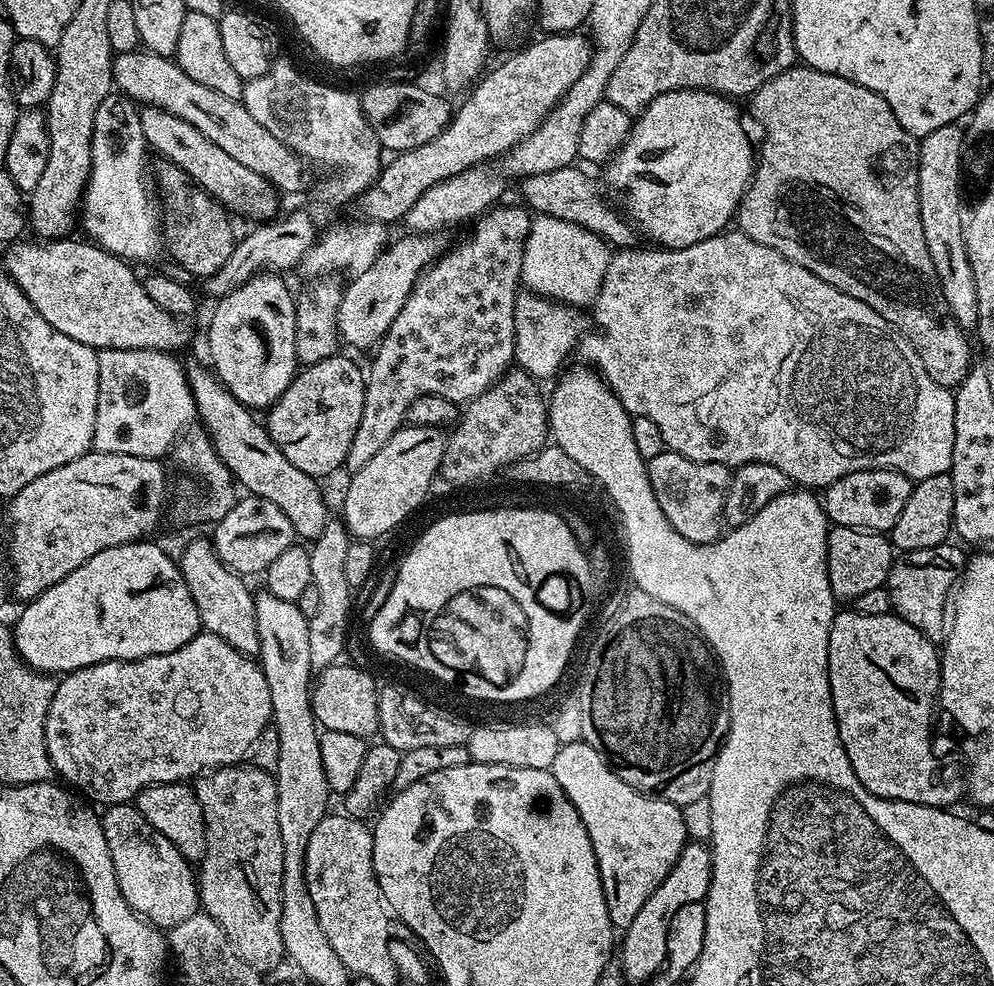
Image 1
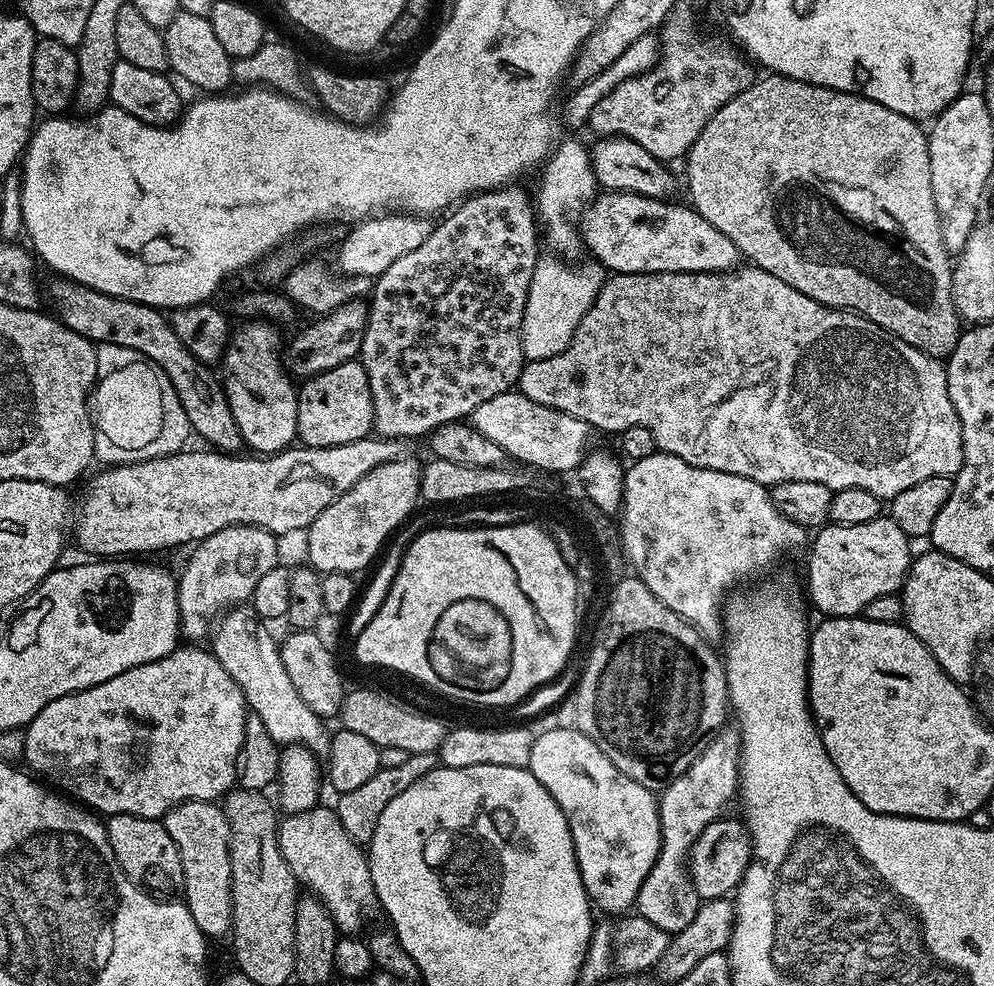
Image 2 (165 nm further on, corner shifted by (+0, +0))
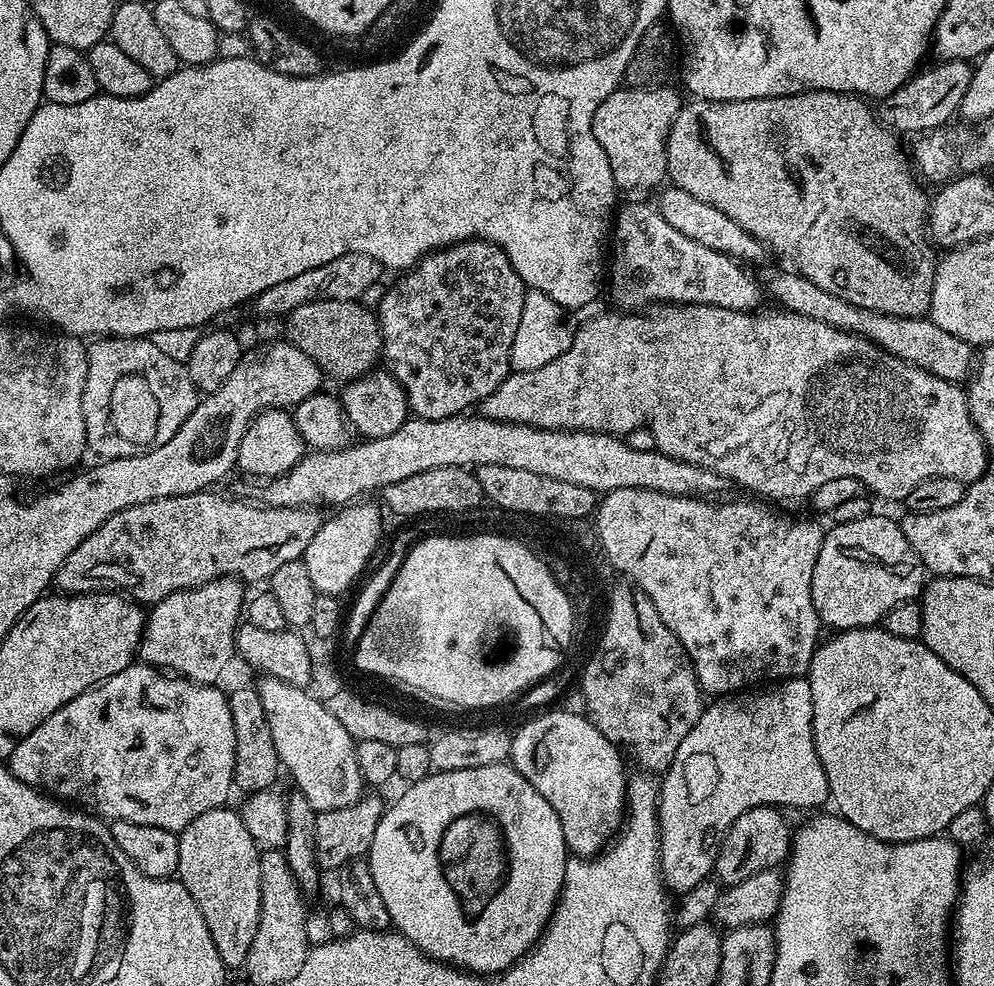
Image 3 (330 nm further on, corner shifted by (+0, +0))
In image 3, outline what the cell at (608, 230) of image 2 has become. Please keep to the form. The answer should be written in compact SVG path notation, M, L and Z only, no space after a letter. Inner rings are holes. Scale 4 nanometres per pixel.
M764 268L758 272L763 291L767 295L769 292L774 299L780 300L781 309L802 314L806 318L814 318L814 322L826 322L828 326L834 326L838 330L858 334L874 342L882 350L943 380L964 382L969 379L974 368L973 345L962 342L962 338L954 338L954 334L946 334L946 330L942 330L942 326L938 326L930 318L922 316L898 318L878 314L874 310L862 310L862 306L854 306L838 298L836 294L829 294L826 290L822 290L822 286L814 286L810 278L800 275L799 272L784 268Z

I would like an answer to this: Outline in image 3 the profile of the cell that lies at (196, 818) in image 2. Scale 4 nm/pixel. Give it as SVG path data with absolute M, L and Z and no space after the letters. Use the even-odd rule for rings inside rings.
M221 806L198 814L190 826L178 833L176 876L186 886L190 898L202 910L206 930L214 938L218 958L225 968L243 969L254 934L258 934L262 890L260 889L260 853L255 838L246 830L235 807Z

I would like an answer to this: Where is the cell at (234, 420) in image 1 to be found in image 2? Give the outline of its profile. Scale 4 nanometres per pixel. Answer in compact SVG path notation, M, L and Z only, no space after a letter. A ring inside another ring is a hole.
M52 279L56 280L43 281L42 284L42 296L51 315L74 330L74 334L82 334L82 338L97 346L126 346L126 350L138 350L150 358L150 362L154 362L170 378L174 394L178 394L178 402L182 402L182 410L186 410L189 429L195 435L197 432L208 443L205 445L209 449L229 454L241 451L240 431L228 405L221 377L217 373L215 376L209 365L198 362L198 358L182 346L182 338L174 334L171 319L161 309L151 308L142 302L130 302L126 298L114 298L90 286L75 284L73 280Z

